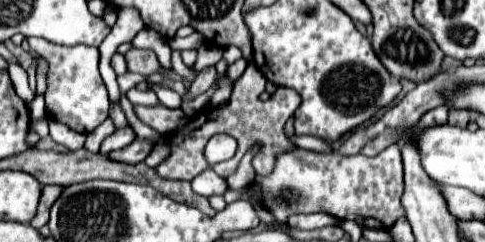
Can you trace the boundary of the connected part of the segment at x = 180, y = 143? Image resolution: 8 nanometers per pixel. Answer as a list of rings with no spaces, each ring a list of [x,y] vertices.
[[[248,65],[244,75],[234,83],[234,91],[232,91],[232,97],[228,103],[224,103],[220,107],[204,109],[202,113],[192,117],[184,129],[180,129],[176,135],[172,135],[172,153],[160,167],[156,167],[156,171],[164,179],[192,181],[198,173],[202,173],[204,169],[210,169],[210,165],[204,157],[204,147],[206,147],[208,139],[216,133],[228,133],[238,141],[238,151],[232,159],[212,165],[212,169],[220,177],[226,179],[236,171],[244,153],[250,151],[254,145],[260,145],[260,151],[254,155],[252,165],[258,175],[268,175],[268,171],[272,171],[272,163],[274,163],[276,155],[280,151],[292,151],[292,147],[294,147],[288,141],[283,127],[287,120],[294,115],[302,100],[294,89],[278,87],[276,93],[268,101],[260,101],[260,93],[265,91],[266,81],[266,77],[260,73],[260,69],[256,65]]]

